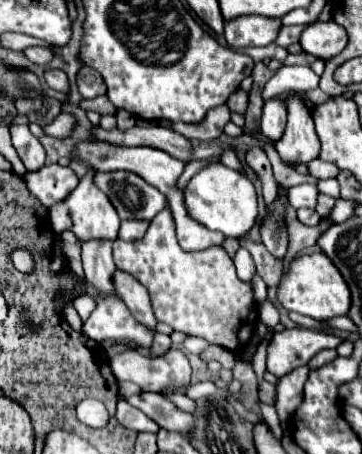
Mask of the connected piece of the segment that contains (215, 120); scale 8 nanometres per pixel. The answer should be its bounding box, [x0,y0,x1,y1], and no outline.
[173,105,231,141]

